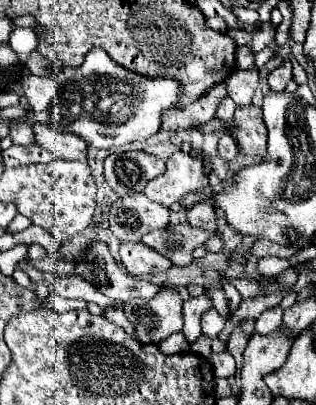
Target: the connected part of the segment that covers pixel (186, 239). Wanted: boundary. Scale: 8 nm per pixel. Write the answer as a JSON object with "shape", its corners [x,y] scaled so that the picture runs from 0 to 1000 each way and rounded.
{"shape":[[[528,553],[522,563],[465,578],[453,598],[472,612],[497,617],[503,627],[528,632],[554,657],[592,657],[611,647],[604,622],[668,583],[693,583],[693,578],[623,568],[592,553]]]}

